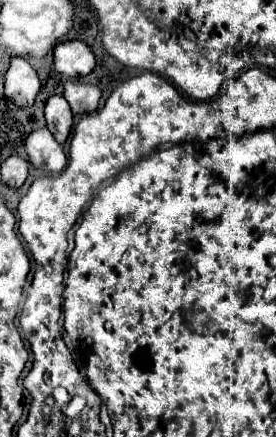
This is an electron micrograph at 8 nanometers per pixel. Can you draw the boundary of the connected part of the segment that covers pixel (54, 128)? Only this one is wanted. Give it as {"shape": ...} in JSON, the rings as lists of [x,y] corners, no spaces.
{"shape":[[[62,95],[50,97],[46,103],[46,127],[50,129],[50,133],[60,145],[66,143],[72,123],[74,123],[74,117],[66,99]]]}

